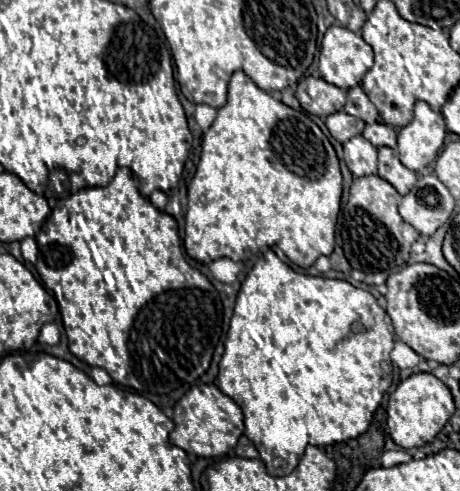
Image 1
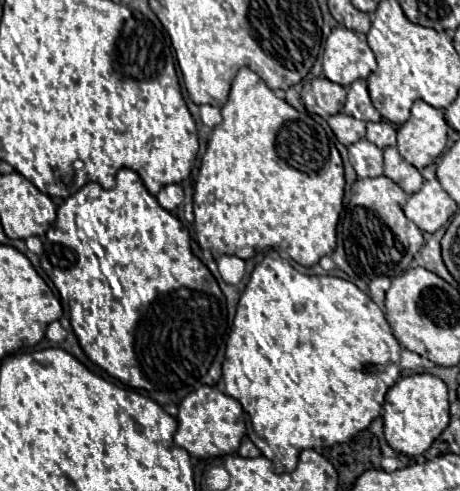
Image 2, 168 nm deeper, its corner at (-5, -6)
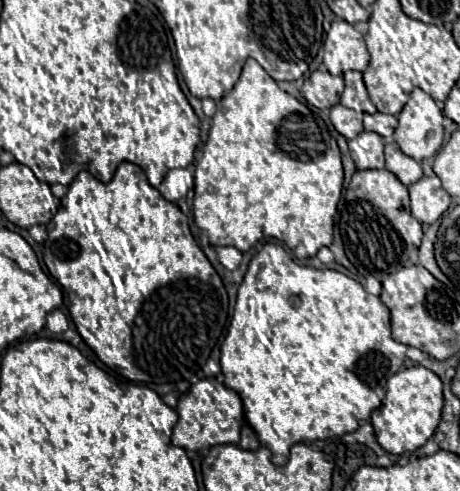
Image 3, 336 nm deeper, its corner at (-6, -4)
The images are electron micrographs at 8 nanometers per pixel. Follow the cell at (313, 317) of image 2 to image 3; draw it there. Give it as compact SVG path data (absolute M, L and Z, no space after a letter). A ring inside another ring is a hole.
M266 242L264 248L250 260L246 276L238 288L238 300L236 300L236 310L228 328L228 334L224 338L224 344L220 348L220 368L224 374L224 384L232 390L236 390L242 398L244 404L244 416L250 422L250 426L254 428L254 432L258 434L260 444L268 446L272 450L272 462L282 466L288 460L288 450L292 444L298 442L312 442L312 440L324 440L324 438L332 438L332 436L342 436L348 432L354 432L360 424L360 420L368 420L372 410L378 408L380 398L384 394L384 384L388 382L390 376L394 376L406 360L406 346L396 342L392 338L390 332L390 312L388 308L382 304L382 300L374 294L368 294L360 282L348 278L342 272L336 270L318 270L318 268L310 268L310 266L300 266L296 264L286 250L280 244L274 242Z

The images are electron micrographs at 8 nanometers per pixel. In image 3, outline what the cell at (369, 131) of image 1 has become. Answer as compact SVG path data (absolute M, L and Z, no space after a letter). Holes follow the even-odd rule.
M382 112L364 114L364 130L376 132L376 134L380 134L384 138L390 138L394 134L396 124L398 124L398 120L392 114L382 114Z

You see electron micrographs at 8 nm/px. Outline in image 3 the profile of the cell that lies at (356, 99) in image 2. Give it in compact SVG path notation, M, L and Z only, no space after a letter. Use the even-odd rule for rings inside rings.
M356 70L346 72L344 82L346 82L346 88L340 96L340 104L344 104L346 108L352 108L352 110L358 110L358 112L374 114L376 106L368 98L368 92L366 92L366 86L362 80L362 72L356 72Z

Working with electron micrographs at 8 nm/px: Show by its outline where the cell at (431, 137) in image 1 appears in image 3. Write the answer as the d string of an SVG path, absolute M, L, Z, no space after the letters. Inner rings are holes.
M414 88L402 112L398 114L394 140L410 158L430 158L440 150L444 140L442 120L444 116L436 102L424 90Z

